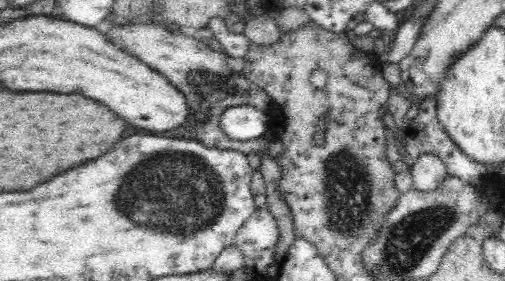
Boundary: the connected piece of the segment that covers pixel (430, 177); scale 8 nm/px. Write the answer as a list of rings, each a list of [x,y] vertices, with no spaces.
[[[421,154],[412,166],[412,188],[419,192],[431,192],[445,180],[446,166],[434,154]]]

